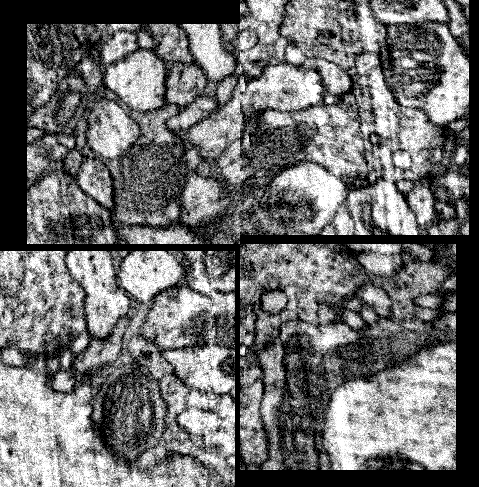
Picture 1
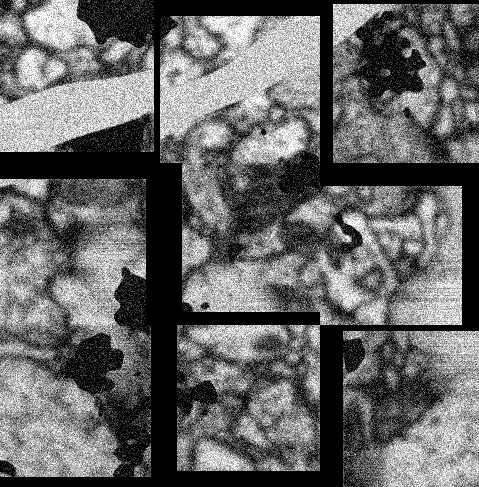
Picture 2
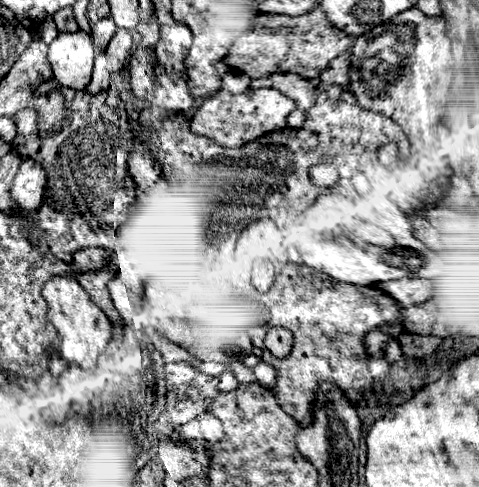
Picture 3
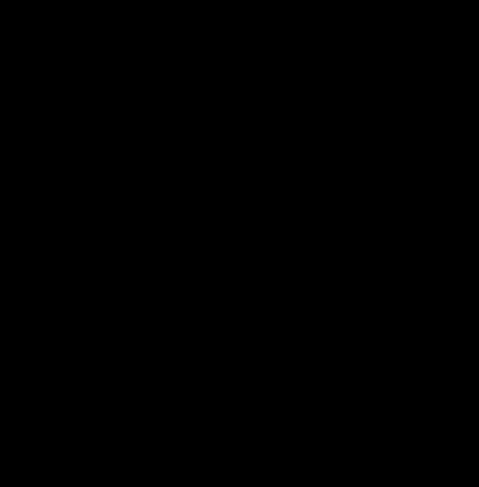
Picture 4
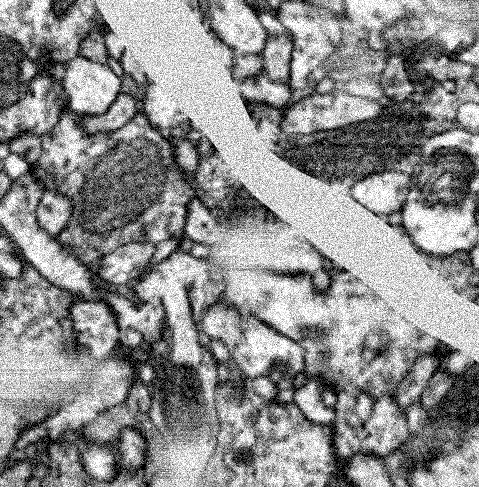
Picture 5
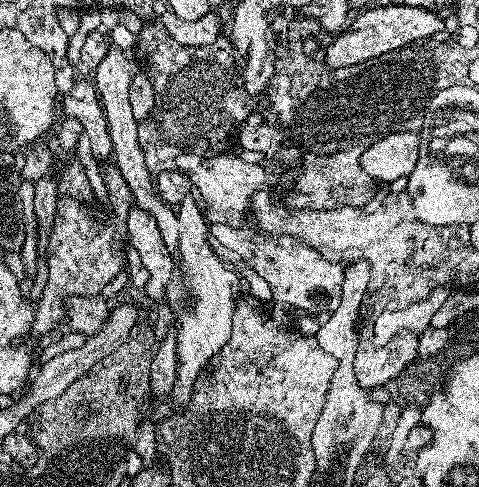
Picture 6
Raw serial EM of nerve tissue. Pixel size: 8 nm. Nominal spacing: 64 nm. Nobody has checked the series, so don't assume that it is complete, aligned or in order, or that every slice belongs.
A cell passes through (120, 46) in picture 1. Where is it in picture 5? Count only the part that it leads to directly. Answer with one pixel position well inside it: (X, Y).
(95, 49)

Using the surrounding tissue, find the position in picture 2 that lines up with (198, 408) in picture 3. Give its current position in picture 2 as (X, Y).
(235, 410)

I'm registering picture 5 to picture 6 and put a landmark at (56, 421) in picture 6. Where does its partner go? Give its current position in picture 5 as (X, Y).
(73, 471)

